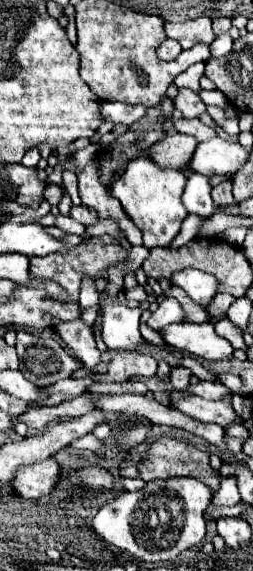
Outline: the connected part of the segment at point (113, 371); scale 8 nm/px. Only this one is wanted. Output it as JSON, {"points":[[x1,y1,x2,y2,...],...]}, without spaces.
{"points":[[119,351,111,363,106,374,96,373,86,367,75,371,71,378,90,376,99,382,124,382,131,377,153,377,157,373,157,361,151,355,143,355,137,351]]}

